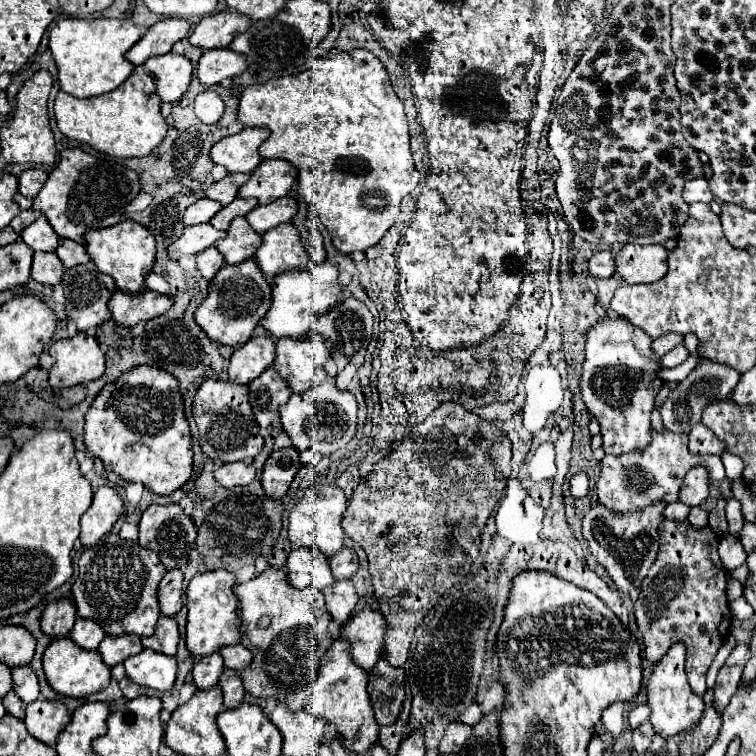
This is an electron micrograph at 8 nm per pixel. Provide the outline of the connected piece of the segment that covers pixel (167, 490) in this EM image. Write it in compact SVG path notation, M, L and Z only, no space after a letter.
M140 366L126 372L122 378L118 378L118 382L106 384L88 410L84 442L88 452L102 460L106 470L118 474L122 480L140 482L158 496L168 496L182 488L192 474L192 438L188 420L184 416L182 396L178 392L176 378L158 368Z

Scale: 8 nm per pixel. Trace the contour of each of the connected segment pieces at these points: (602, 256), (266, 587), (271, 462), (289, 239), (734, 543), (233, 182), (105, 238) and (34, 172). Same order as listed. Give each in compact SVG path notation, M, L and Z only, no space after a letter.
M602 250L588 260L588 270L596 278L610 278L614 274L614 254L610 250Z
M268 568L260 576L252 578L250 582L236 584L234 594L238 596L242 632L248 636L250 644L254 644L254 646L248 646L254 654L254 660L240 674L244 690L252 696L258 696L258 698L276 698L278 702L286 704L292 712L302 710L302 708L296 708L296 698L298 698L300 690L308 688L312 684L312 680L316 678L318 668L320 668L320 658L330 650L332 640L334 640L330 630L328 630L332 616L326 608L322 592L318 588L312 588L312 586L304 588L304 590L296 590L288 584L284 570Z
M282 448L282 450L274 450L272 456L266 460L264 464L264 472L262 472L262 488L268 494L268 498L282 498L296 472L300 470L302 462L300 462L300 454L294 448Z
M280 224L262 236L262 246L256 252L256 262L266 278L286 270L308 266L310 257L304 250L298 230L292 224Z
M732 534L720 536L718 556L720 556L722 564L726 566L726 570L736 570L736 568L746 560L746 552L744 552L742 544L740 544L738 538L732 536Z
M228 174L226 178L222 178L220 182L214 182L208 190L206 190L206 198L220 202L222 206L226 206L228 202L232 202L238 194L238 188L248 180L246 174Z
M124 220L112 228L92 230L84 234L84 240L86 240L86 252L96 264L96 268L112 276L118 290L130 292L130 294L138 294L142 290L144 278L152 272L154 256L156 256L156 240L146 228L142 228L134 220Z
M30 168L30 170L22 172L22 176L18 178L18 182L20 182L18 192L20 192L22 196L34 198L34 196L40 192L40 188L44 186L46 178L48 178L48 174L46 174L44 170L40 170L40 168Z

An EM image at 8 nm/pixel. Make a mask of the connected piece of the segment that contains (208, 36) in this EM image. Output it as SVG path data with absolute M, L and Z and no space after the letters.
M224 10L224 12L202 18L188 40L192 46L202 48L202 50L228 48L228 44L238 34L246 32L250 24L252 24L250 18L236 14L236 12L230 12L230 10Z

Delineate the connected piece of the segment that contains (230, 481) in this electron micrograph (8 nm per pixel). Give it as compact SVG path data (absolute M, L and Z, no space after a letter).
M232 462L232 464L222 464L220 468L216 468L214 476L224 488L232 488L232 486L250 484L254 480L254 476L256 476L256 470L254 470L252 464Z

